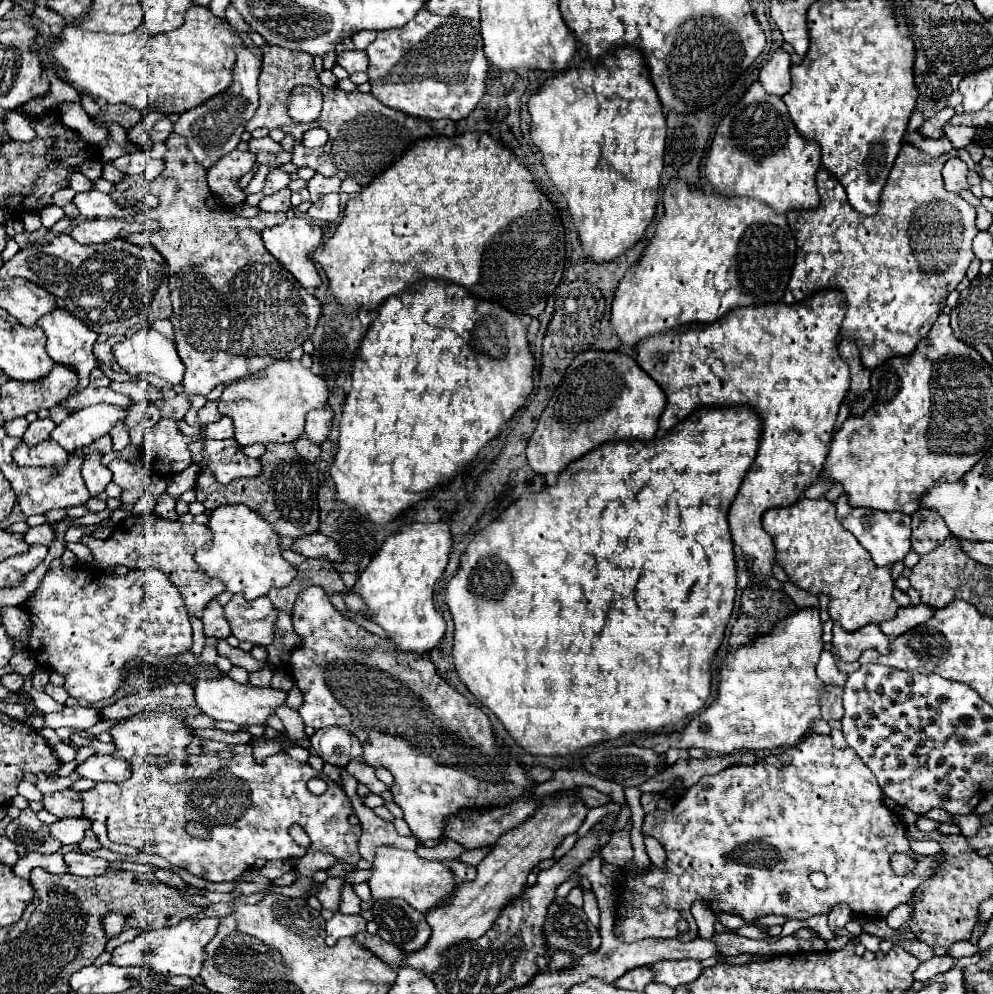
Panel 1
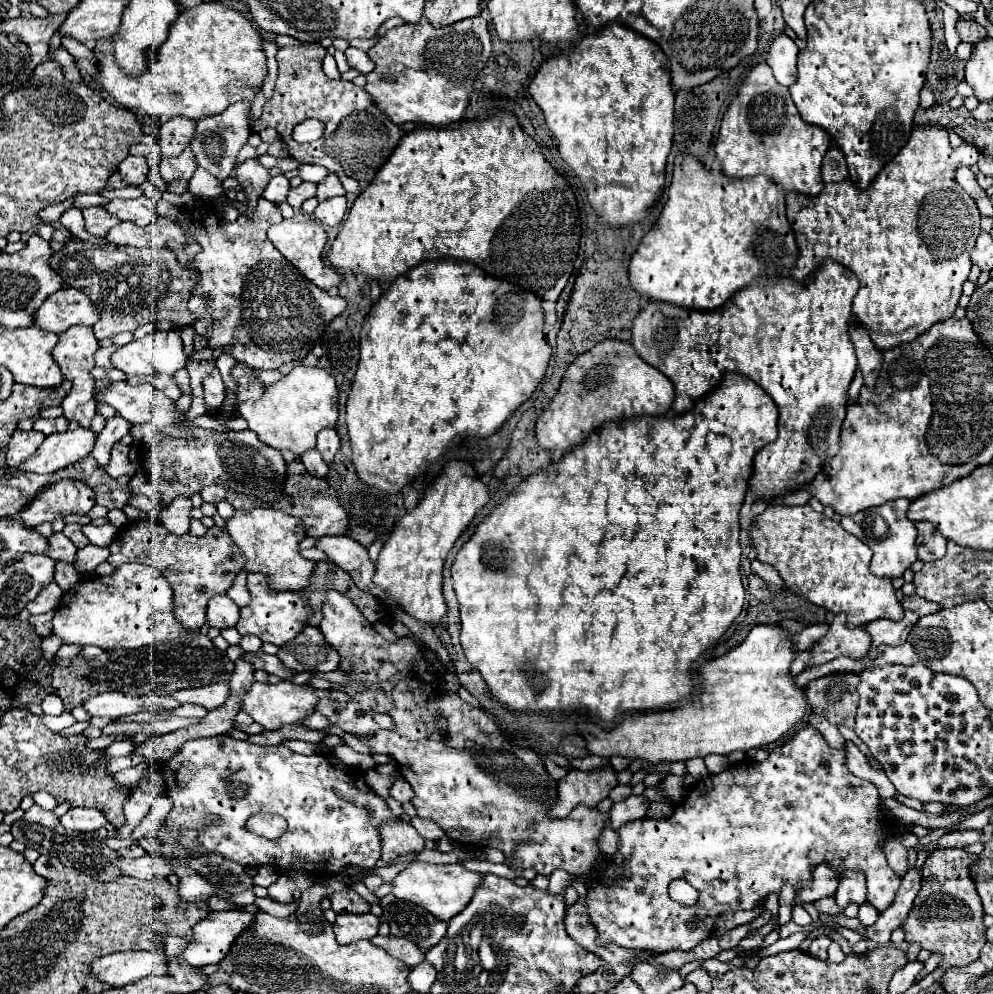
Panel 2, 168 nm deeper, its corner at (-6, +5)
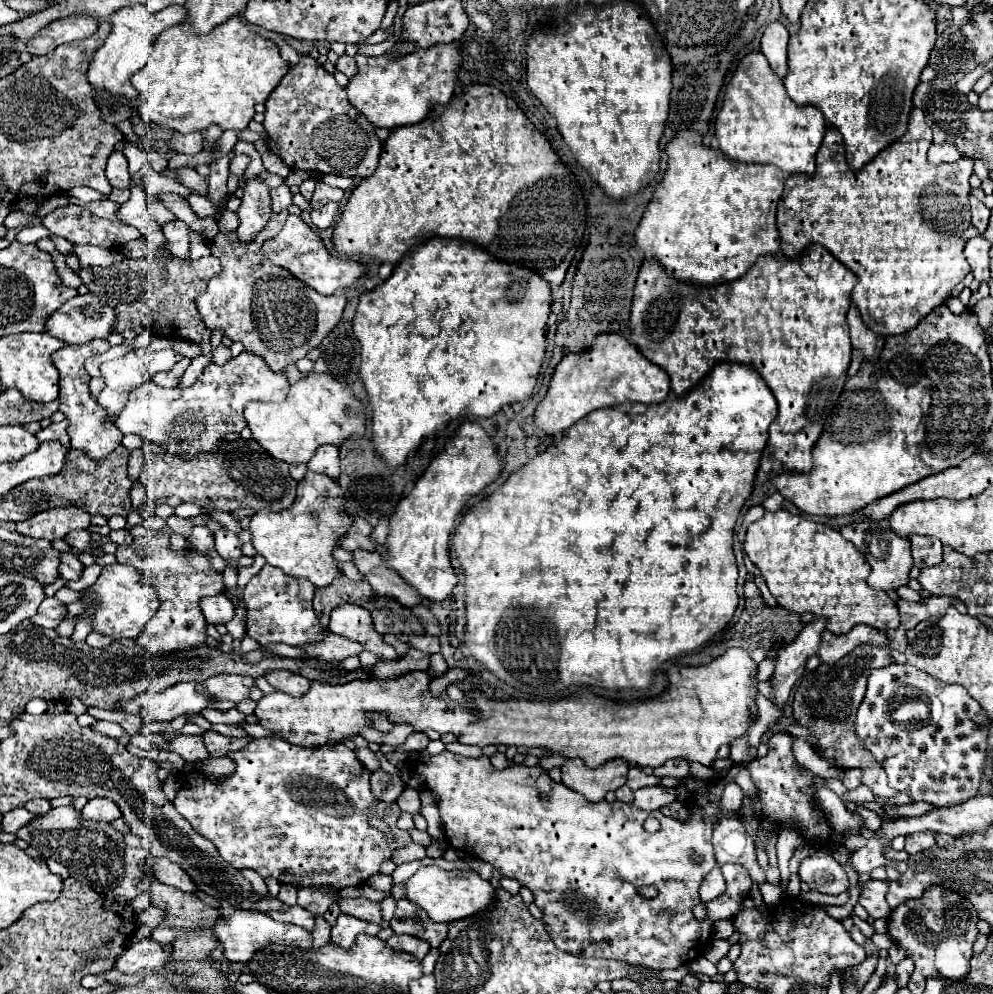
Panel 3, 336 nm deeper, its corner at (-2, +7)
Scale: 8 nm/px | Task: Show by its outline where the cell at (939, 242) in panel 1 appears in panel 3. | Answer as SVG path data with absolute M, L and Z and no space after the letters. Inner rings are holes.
M914 108L906 134L882 150L862 170L852 172L846 164L842 134L830 126L816 156L814 180L806 180L806 176L790 176L778 202L776 220L782 238L782 254L796 258L808 246L822 244L834 258L858 276L858 284L852 290L852 304L860 310L862 322L884 338L916 328L918 320L926 318L934 308L950 300L952 288L970 272L962 254L966 246L962 234L970 228L968 178L972 174L974 160L962 156L952 164L932 166L926 160L930 142L932 130L924 120L924 112Z

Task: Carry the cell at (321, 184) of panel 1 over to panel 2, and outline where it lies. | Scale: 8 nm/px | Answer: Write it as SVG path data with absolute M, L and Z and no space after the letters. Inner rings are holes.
M330 174L326 180L322 180L322 182L318 184L318 194L316 194L316 198L318 198L318 202L324 202L326 198L344 196L344 194L346 194L346 190L342 188L338 176L336 176L336 174Z

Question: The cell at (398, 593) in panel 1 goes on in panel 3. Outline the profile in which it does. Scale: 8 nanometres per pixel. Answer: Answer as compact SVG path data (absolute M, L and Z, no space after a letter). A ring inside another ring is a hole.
M464 422L446 442L446 448L430 462L428 470L418 478L412 492L400 500L390 518L390 536L382 554L382 564L400 574L422 600L444 602L456 586L456 576L450 566L450 534L456 526L456 516L462 508L492 484L502 470L502 460L496 454L492 438L478 424Z

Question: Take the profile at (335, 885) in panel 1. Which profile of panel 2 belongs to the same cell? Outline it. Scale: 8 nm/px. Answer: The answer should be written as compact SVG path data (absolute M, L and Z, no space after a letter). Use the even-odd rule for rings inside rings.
M352 888L332 894L330 902L336 914L368 914L370 912L370 904L364 898L360 898Z

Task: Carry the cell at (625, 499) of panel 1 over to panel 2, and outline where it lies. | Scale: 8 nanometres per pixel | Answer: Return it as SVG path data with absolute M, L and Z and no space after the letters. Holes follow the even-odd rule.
M726 372L722 382L706 396L698 398L692 410L684 414L644 414L618 422L606 422L588 434L582 444L574 446L570 452L564 452L560 462L552 462L524 478L514 492L476 526L476 532L462 546L452 564L452 580L462 618L460 642L468 662L478 668L496 700L518 712L540 714L568 714L582 712L586 708L588 714L612 722L626 712L660 710L692 694L692 662L702 652L716 646L744 604L738 514L748 490L748 480L754 472L754 456L766 444L776 440L776 422L778 408L770 394L766 394L750 378Z

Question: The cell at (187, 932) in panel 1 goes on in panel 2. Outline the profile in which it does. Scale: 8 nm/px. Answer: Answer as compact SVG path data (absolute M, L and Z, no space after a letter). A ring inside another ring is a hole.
M244 910L210 912L204 920L192 926L194 942L186 948L182 958L190 966L202 968L208 964L220 964L222 958L234 946L238 934L254 924L254 914Z

